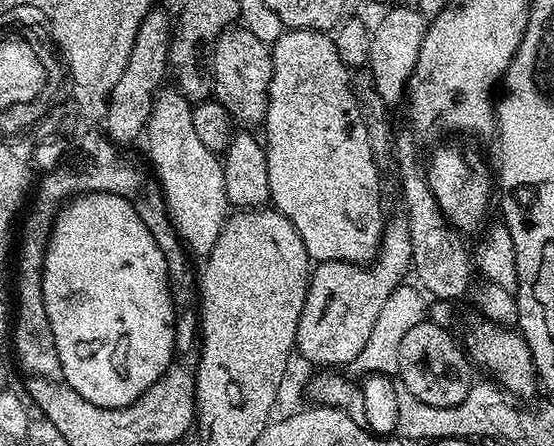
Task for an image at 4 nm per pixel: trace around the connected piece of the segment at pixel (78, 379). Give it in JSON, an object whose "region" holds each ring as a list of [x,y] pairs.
{"region":[[[90,191],[78,194],[63,205],[50,228],[50,240],[47,242],[46,256],[43,263],[43,299],[48,321],[51,322],[52,334],[55,338],[56,353],[59,354],[62,366],[61,378],[84,401],[92,401],[92,405],[101,407],[127,407],[132,405],[144,392],[152,386],[168,369],[174,360],[176,316],[174,299],[170,295],[170,278],[164,261],[164,253],[160,253],[160,245],[156,245],[156,237],[148,233],[148,225],[140,221],[140,213],[136,213],[133,202],[127,196],[114,195],[112,192]]]}

